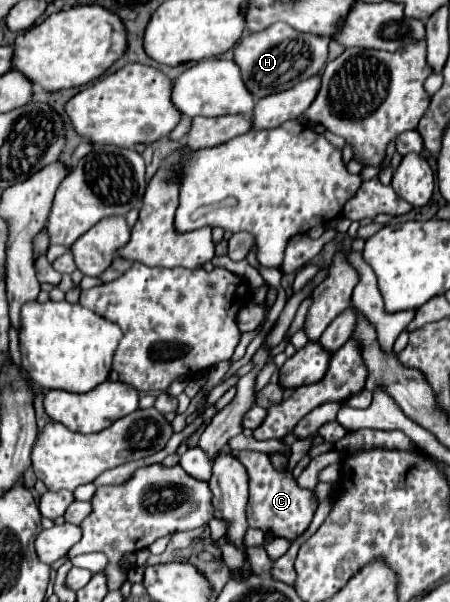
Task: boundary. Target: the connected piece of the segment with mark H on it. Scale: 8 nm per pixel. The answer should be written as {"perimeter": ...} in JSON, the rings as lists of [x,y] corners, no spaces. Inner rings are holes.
{"perimeter":[[[278,22],[262,32],[248,34],[234,50],[234,62],[242,68],[246,88],[254,98],[264,98],[274,92],[284,92],[318,74],[328,60],[328,38],[296,32],[294,28]]]}

